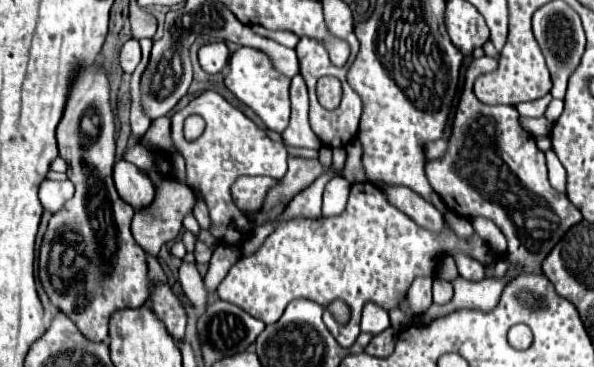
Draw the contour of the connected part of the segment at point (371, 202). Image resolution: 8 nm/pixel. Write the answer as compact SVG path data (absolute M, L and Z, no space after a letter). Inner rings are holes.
M369 181L353 183L347 209L341 215L281 222L255 255L241 257L233 265L217 287L217 295L261 319L265 325L275 323L293 299L303 297L315 301L325 309L323 321L327 329L339 345L347 349L359 335L361 309L367 301L373 301L383 309L397 307L411 281L421 275L431 275L437 269L441 255L451 255L453 249L465 251L483 265L495 265L497 261L497 253L487 249L487 243L479 237L475 237L471 245L449 229L443 229L443 235L433 237L431 231L417 227L411 217L395 209L381 187ZM337 299L351 309L347 323L339 323L333 313L327 311Z

